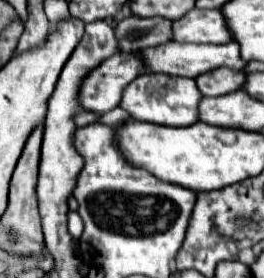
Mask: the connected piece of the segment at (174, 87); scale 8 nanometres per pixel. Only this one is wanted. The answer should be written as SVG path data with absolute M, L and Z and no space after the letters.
M151 72L147 76L139 76L139 80L127 86L127 92L123 92L121 108L141 122L153 122L163 126L187 126L187 124L199 122L201 100L203 100L203 94L197 88L193 78L179 78L179 76Z

